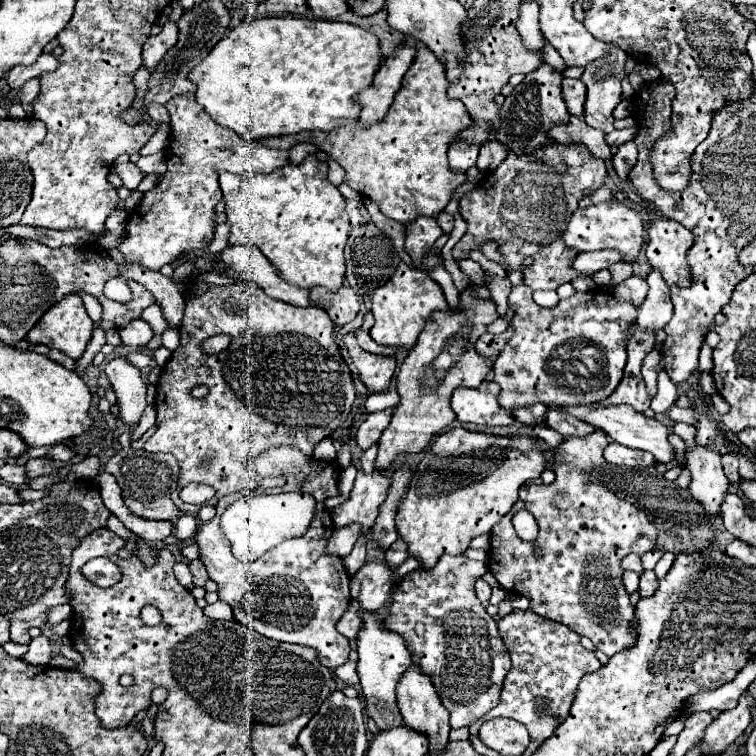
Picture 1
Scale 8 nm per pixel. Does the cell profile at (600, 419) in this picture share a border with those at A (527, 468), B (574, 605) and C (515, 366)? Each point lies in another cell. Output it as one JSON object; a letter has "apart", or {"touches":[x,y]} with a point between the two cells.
{"A":"apart","B":{"touches":[605,433]},"C":{"touches":[572,406]}}

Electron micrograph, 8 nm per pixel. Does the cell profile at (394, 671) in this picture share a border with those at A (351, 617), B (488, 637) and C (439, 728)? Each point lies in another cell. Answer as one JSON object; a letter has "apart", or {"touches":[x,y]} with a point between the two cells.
{"A":{"touches":[362,622]},"B":{"touches":[401,637]},"C":{"touches":[396,694]}}

